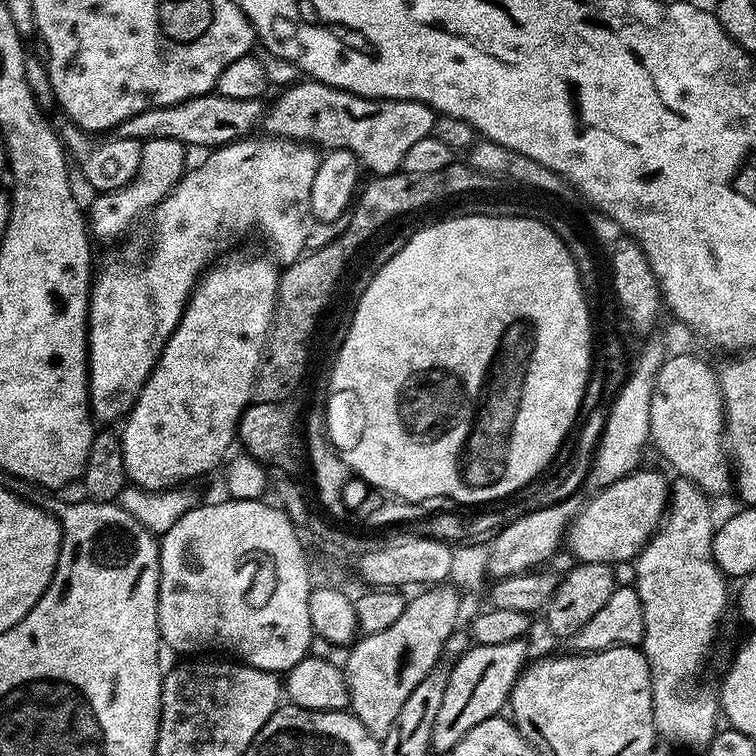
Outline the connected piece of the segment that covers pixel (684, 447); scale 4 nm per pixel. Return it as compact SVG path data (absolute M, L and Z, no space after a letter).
M692 354L669 355L659 368L654 390L651 392L649 439L651 445L655 446L681 479L698 485L700 491L708 496L722 493L724 489L731 487L734 480L726 449L724 422L724 396L715 369L711 369L702 359Z

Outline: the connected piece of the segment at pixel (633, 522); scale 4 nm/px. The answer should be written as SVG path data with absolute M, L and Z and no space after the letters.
M641 467L618 482L599 489L589 504L572 517L566 533L566 548L580 562L602 562L615 566L624 560L635 561L646 542L660 527L668 507L669 481L660 472Z

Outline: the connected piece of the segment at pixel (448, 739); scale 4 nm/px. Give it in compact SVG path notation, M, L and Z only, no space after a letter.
M527 639L502 642L498 646L473 643L469 651L451 665L446 694L434 720L431 740L433 753L451 753L453 746L466 738L466 734L470 734L478 722L486 722L486 718L499 716L505 711L512 687L529 663L528 643Z

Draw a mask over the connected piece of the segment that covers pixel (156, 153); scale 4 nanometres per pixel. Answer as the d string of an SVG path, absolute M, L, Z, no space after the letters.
M154 138L145 140L140 145L140 161L138 174L134 179L113 192L99 193L92 204L90 212L90 232L97 241L116 240L124 236L136 223L140 216L147 217L168 196L169 190L176 185L186 171L184 164L186 145L174 138Z

